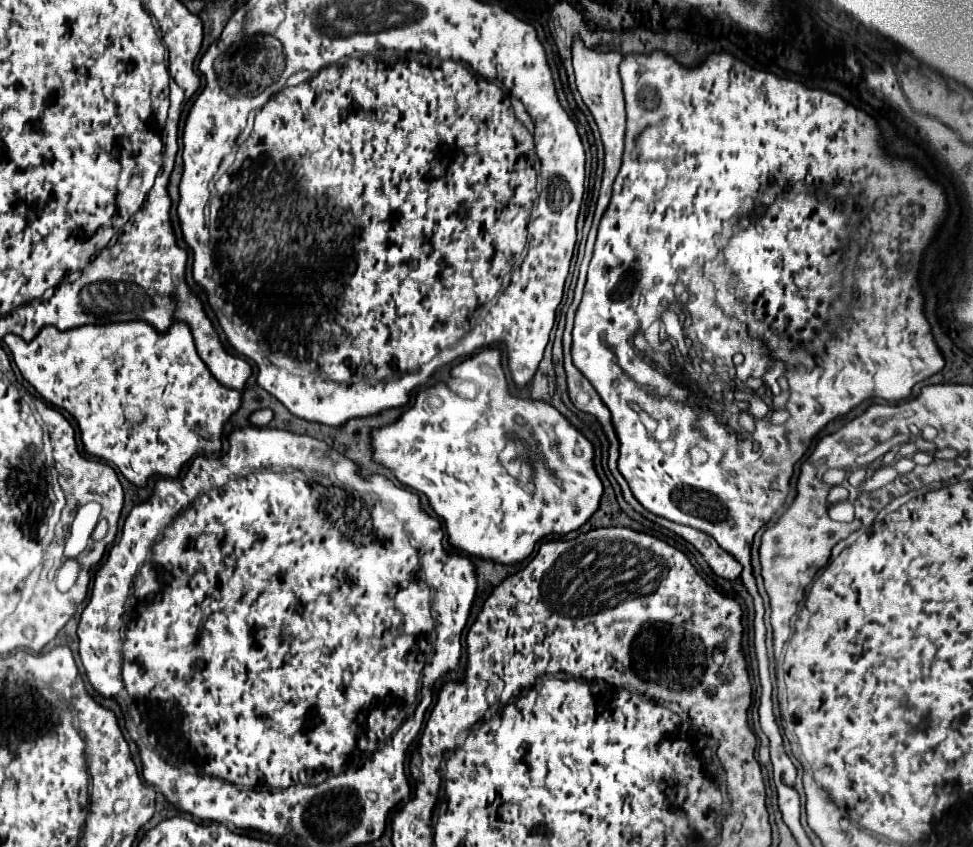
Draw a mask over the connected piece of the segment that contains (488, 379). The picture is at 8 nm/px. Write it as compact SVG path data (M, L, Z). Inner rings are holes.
M483 349L454 365L447 385L439 383L417 393L415 407L409 407L399 421L373 431L373 453L375 461L389 467L403 485L429 497L433 511L445 521L449 543L453 547L467 555L493 559L497 563L519 563L533 551L541 537L575 531L597 511L603 485L593 467L591 443L551 405L511 397L501 367L501 353L497 349ZM517 423L531 431L543 457L543 467L529 479L511 477L497 461L497 455L507 445L507 429L513 429Z

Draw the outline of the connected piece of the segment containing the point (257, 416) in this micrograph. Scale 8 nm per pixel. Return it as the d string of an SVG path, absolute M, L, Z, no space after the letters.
M271 409L253 411L253 413L251 413L251 417L249 417L251 425L257 425L257 427L263 427L263 425L267 425L271 419L273 419L273 411L271 411Z

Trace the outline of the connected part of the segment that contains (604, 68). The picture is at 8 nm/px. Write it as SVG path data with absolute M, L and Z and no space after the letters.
M577 35L573 37L573 69L577 75L577 89L579 89L585 105L593 113L593 119L599 127L599 133L601 133L601 139L605 145L605 173L603 173L603 183L601 183L593 221L599 221L601 215L605 213L609 199L611 199L611 185L621 167L623 135L625 135L625 103L623 103L623 91L621 91L621 81L619 81L619 71L617 71L621 57L623 55L617 51L605 53L599 49L591 49L581 41L581 37L577 37Z

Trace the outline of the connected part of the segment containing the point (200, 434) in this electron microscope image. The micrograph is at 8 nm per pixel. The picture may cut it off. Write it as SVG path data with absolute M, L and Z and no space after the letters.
M129 321L69 331L45 327L31 343L11 333L3 341L11 349L21 375L35 391L51 405L75 417L85 451L111 461L135 485L145 485L153 475L177 477L179 469L199 451L221 451L223 423L241 405L241 393L221 385L209 373L197 355L189 327L179 321L167 333L157 333L145 321Z

